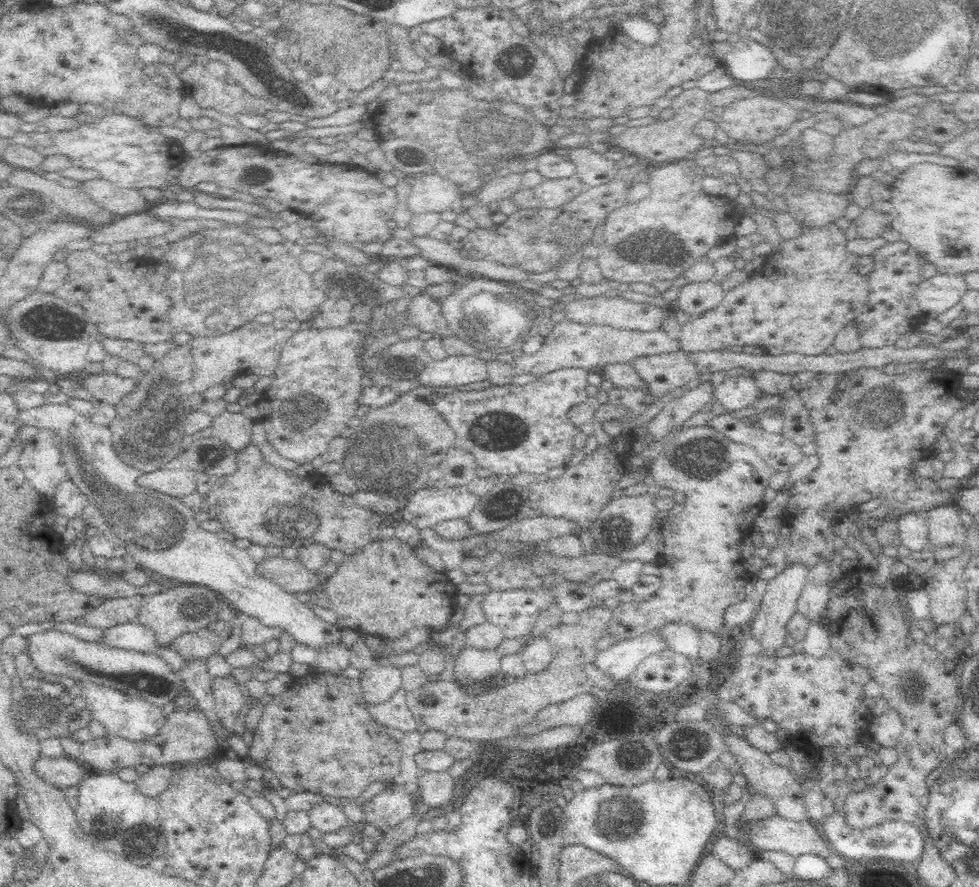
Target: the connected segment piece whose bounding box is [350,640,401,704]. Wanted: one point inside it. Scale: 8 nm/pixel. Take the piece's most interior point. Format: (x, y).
(378, 682)

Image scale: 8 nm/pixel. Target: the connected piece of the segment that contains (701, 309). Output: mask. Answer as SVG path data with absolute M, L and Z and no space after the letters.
M713 281L694 282L678 288L678 308L690 315L701 315L716 308L723 299L724 290Z

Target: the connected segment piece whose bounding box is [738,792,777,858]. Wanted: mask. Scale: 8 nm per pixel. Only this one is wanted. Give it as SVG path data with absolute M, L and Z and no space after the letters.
M754 792L751 798L745 803L745 809L739 820L738 841L744 843L744 845L748 845L752 858L758 858L758 849L756 849L753 844L751 844L751 840L749 840L748 828L756 824L756 822L764 822L768 817L776 814L777 810L775 809L774 802L769 796Z

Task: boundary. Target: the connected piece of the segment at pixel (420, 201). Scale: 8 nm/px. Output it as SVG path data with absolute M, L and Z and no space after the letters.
M434 174L422 176L414 180L414 186L406 199L406 208L412 214L426 214L426 212L444 212L454 204L454 200L461 196L456 184L450 180Z

